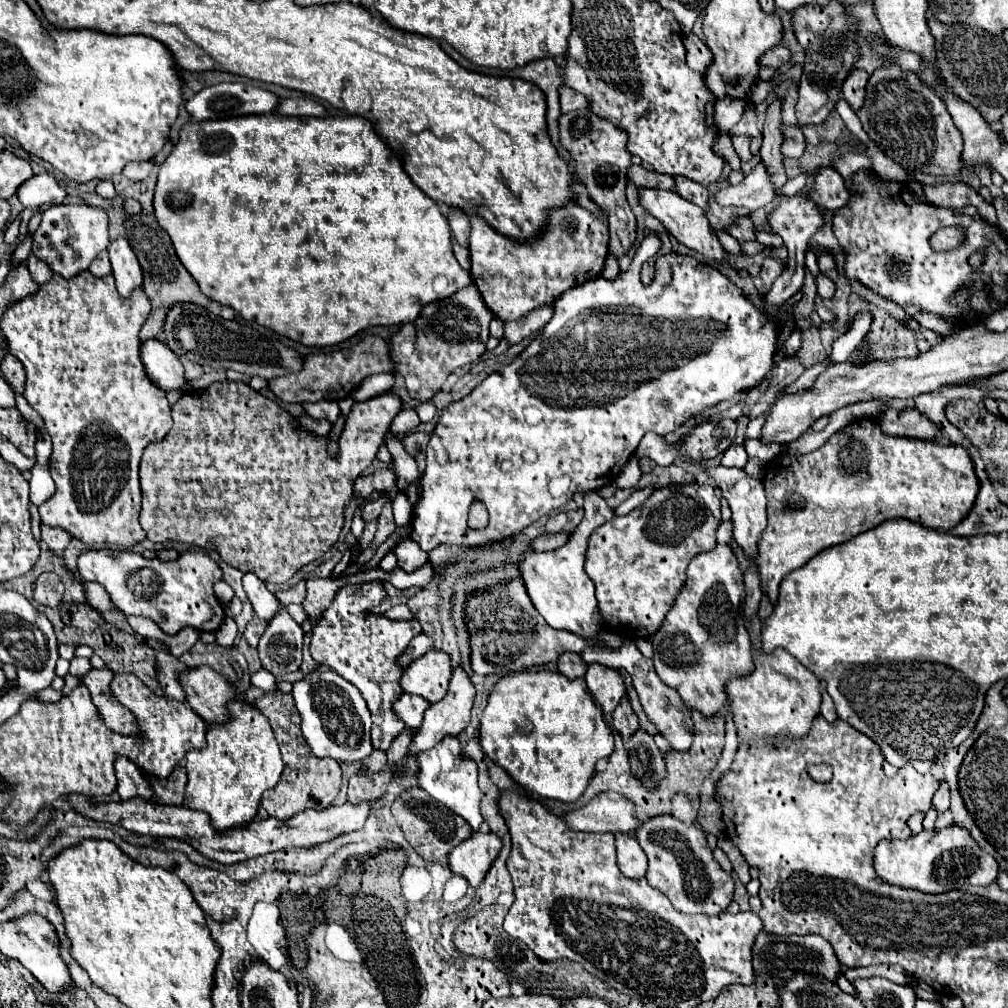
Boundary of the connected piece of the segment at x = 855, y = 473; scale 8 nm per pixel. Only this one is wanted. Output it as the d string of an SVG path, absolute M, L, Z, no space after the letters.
M874 417L852 421L848 427L832 435L826 445L812 453L778 455L768 463L762 483L768 499L768 527L766 533L762 533L762 541L758 541L758 571L762 573L762 591L768 593L772 603L778 599L778 585L782 577L802 567L826 547L844 543L888 519L900 517L930 529L950 531L970 513L980 489L974 463L964 447L888 435Z

